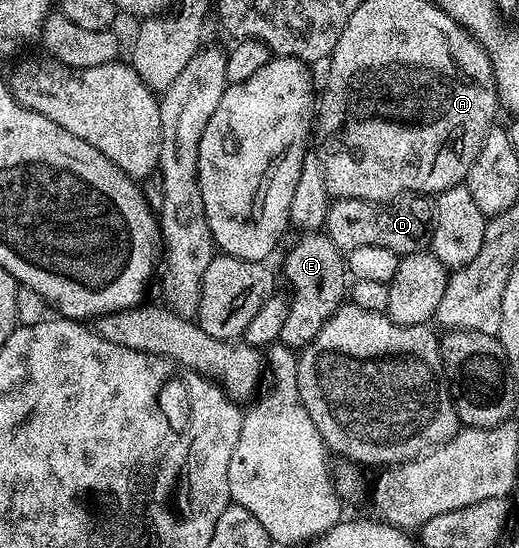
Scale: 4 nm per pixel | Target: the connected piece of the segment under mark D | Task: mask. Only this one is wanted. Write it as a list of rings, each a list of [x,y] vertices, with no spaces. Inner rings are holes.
[[[404,195],[389,201],[340,197],[332,200],[327,211],[325,232],[340,251],[353,247],[389,247],[389,251],[402,255],[424,252],[430,246],[434,226],[435,206],[427,195]]]

